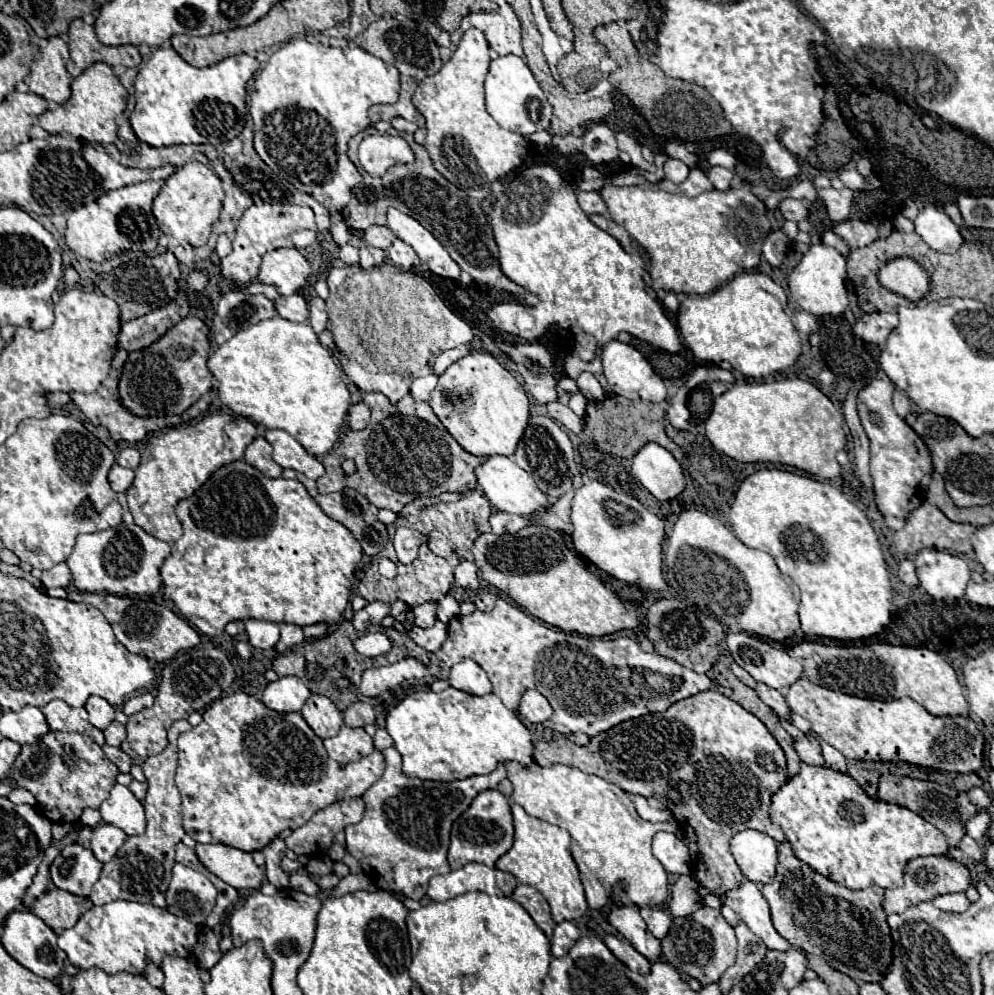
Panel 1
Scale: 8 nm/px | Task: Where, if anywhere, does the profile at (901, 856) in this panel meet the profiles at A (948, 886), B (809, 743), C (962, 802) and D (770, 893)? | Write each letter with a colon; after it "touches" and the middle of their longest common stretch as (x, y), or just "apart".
A: touches (914, 858)
B: touches (812, 764)
C: touches (913, 812)
D: touches (826, 876)

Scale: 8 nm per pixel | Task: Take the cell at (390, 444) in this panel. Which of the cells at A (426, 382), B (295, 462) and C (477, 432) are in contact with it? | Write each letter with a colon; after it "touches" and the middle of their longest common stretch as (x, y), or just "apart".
A: touches (416, 400)
B: touches (324, 469)
C: touches (451, 434)

